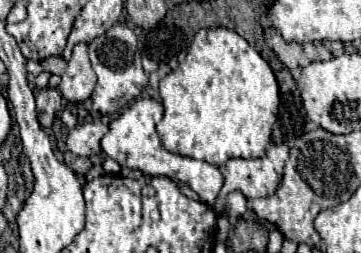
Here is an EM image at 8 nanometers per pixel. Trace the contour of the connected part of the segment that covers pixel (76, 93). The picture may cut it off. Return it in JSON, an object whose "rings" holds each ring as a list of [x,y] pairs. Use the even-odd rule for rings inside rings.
{"rings":[[[79,43],[73,47],[73,55],[61,77],[59,91],[67,101],[85,101],[91,97],[95,87],[95,73],[87,57],[87,45]]]}

